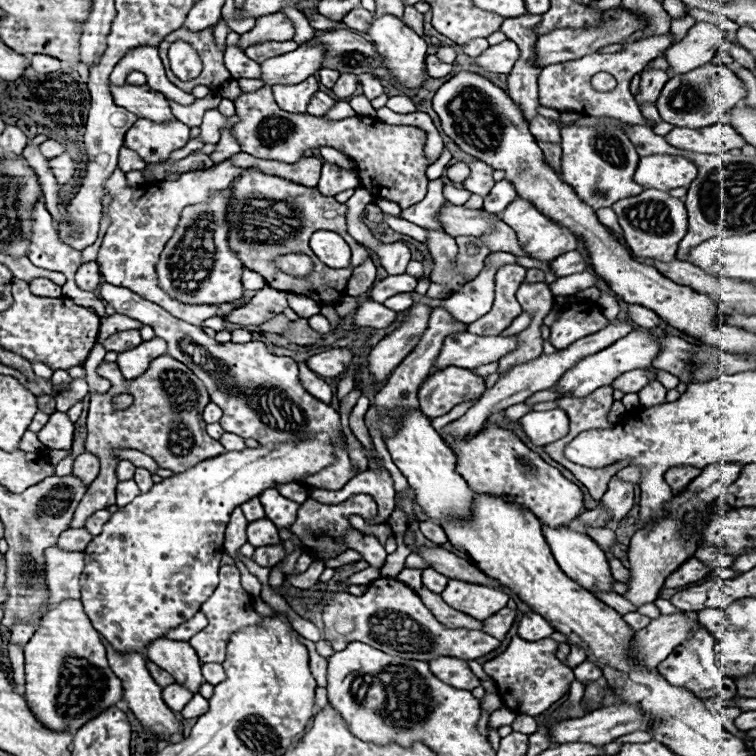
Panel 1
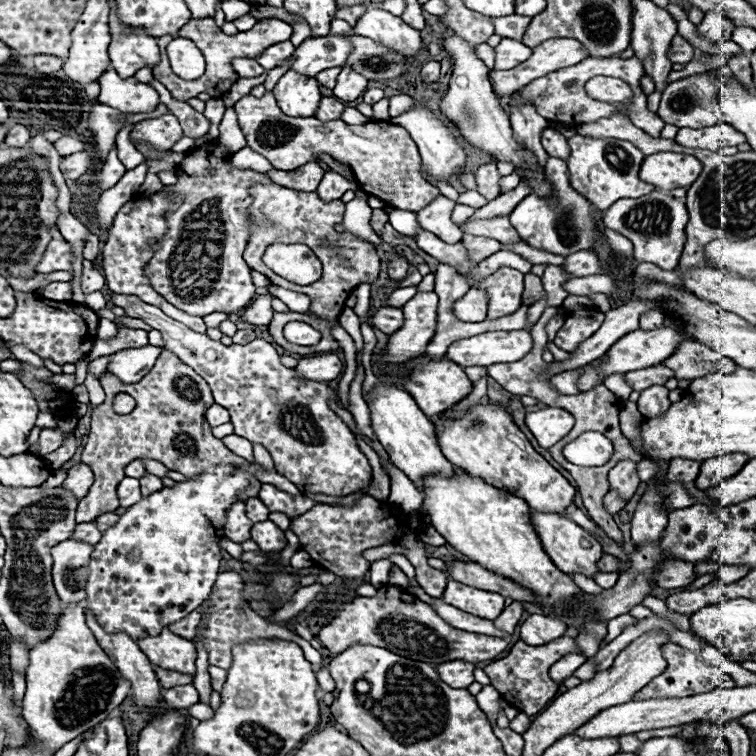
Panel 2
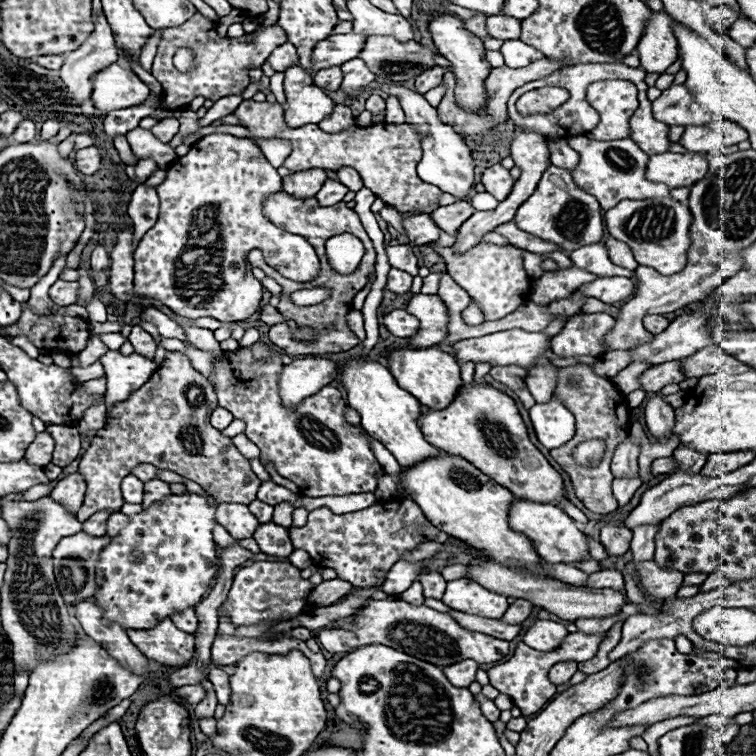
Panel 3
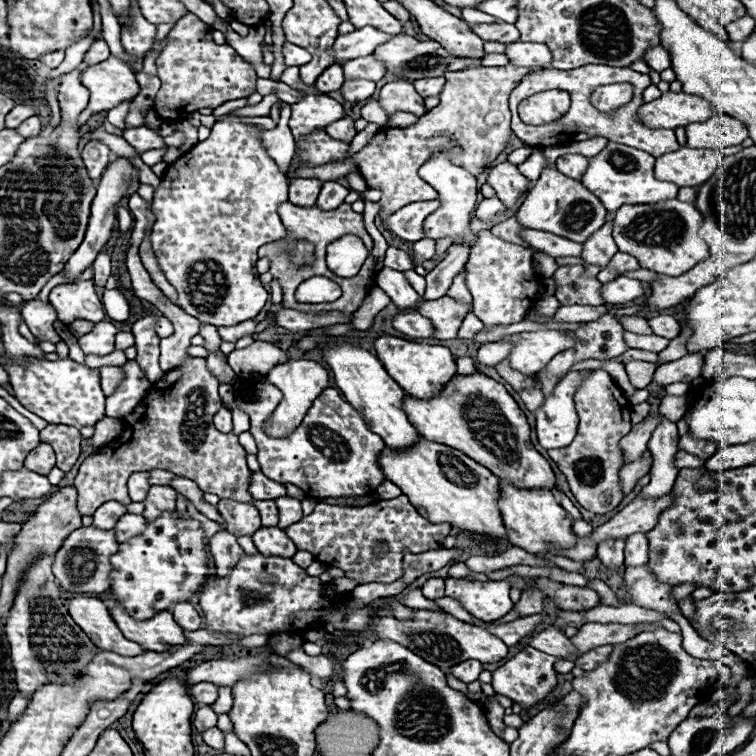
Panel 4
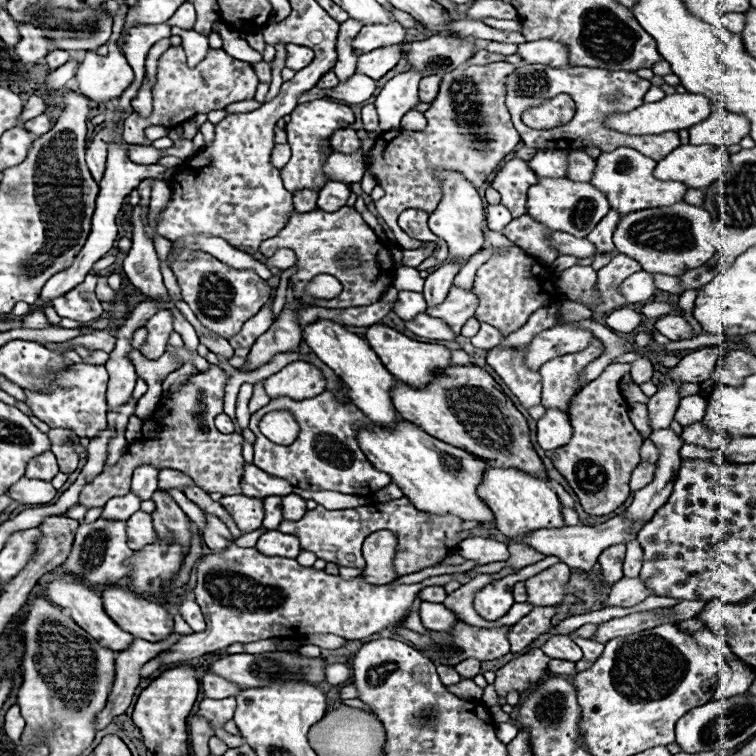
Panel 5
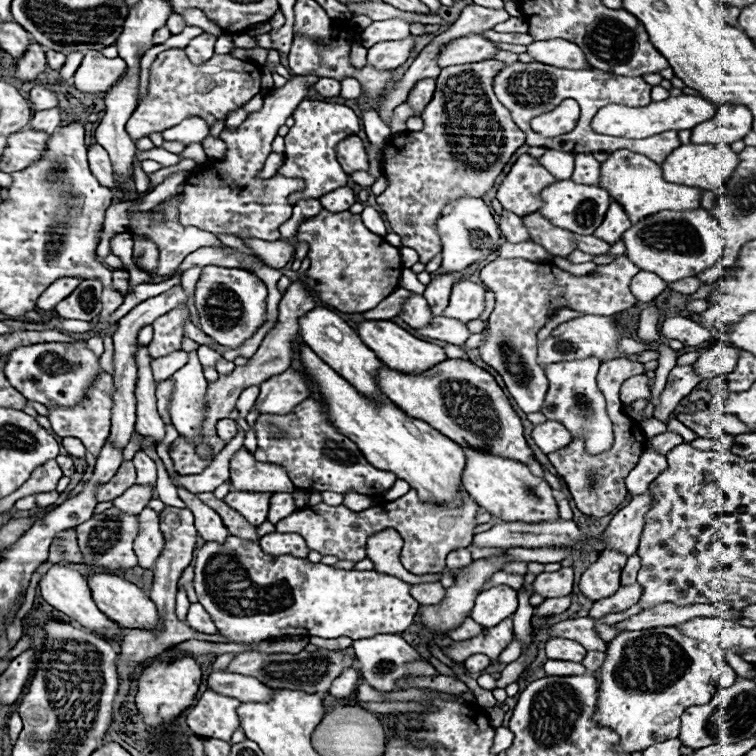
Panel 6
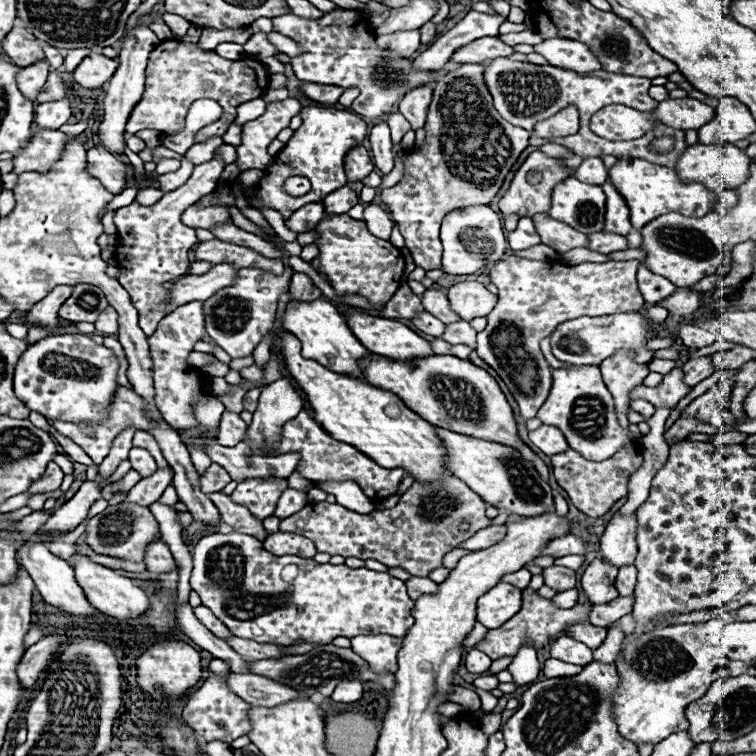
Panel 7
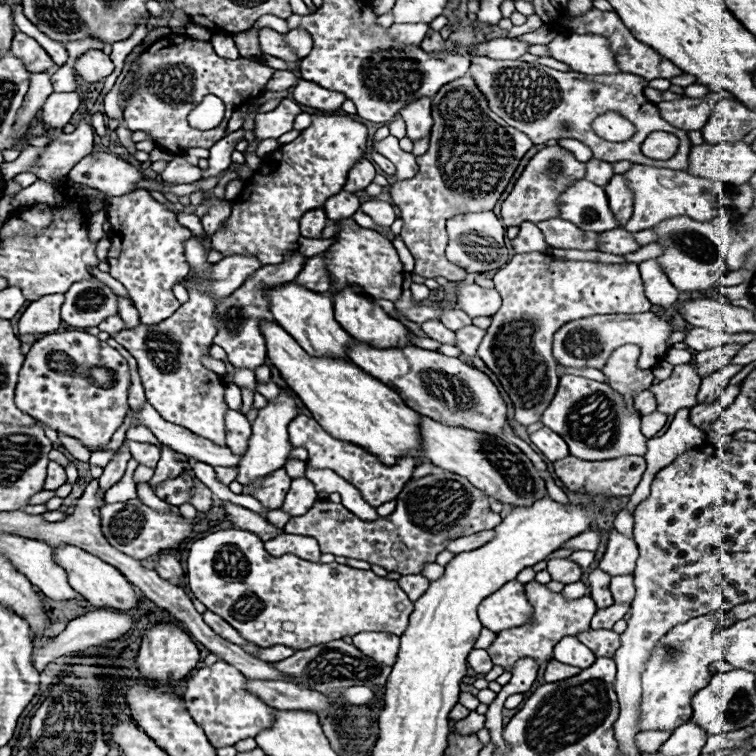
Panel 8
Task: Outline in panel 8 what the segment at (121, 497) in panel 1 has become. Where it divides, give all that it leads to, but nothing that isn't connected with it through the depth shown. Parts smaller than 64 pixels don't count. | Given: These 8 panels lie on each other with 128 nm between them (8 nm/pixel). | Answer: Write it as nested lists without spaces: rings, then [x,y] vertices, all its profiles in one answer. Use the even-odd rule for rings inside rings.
[[[124,440],[124,446],[130,448],[132,458],[136,458],[140,464],[146,464],[146,466],[154,468],[156,462],[160,460],[160,448],[154,446],[154,444],[142,444],[142,442]]]

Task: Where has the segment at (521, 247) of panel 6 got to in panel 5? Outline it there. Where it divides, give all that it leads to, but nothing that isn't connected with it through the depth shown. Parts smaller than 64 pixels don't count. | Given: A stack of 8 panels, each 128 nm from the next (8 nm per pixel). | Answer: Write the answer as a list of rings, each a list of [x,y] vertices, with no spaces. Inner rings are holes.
[[[486,248],[486,250],[480,250],[478,254],[474,254],[474,256],[460,268],[458,276],[454,278],[454,284],[460,286],[460,288],[464,288],[464,290],[470,290],[470,288],[472,288],[472,282],[474,282],[476,270],[478,270],[492,254],[494,254],[492,248]]]

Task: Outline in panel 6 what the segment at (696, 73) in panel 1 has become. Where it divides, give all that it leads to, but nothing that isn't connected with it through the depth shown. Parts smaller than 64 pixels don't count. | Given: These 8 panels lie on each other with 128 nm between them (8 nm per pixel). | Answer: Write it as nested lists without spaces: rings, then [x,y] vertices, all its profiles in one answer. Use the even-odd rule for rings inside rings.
[[[670,96],[662,102],[652,102],[642,108],[632,108],[632,106],[622,106],[622,104],[608,104],[598,110],[598,114],[592,118],[592,128],[598,134],[606,136],[622,136],[622,138],[648,138],[666,130],[692,130],[700,122],[712,118],[716,112],[716,106],[708,102],[702,96]]]

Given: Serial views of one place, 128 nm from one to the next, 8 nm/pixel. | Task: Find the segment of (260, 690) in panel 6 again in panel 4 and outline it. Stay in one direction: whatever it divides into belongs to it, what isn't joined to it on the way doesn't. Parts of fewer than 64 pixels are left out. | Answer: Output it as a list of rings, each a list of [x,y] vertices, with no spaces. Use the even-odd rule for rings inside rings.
[[[200,682],[190,686],[190,694],[198,704],[212,704],[218,698],[218,686],[212,682]]]

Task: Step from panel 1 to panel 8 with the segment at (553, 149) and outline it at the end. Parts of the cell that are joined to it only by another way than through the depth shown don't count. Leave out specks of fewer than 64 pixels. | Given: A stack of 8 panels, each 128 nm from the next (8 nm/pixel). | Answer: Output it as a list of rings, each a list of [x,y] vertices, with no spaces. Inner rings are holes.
[[[576,182],[564,194],[560,194],[560,218],[568,218],[568,222],[576,222],[582,230],[612,230],[618,224],[612,210],[608,208],[608,198],[604,188],[594,182]]]

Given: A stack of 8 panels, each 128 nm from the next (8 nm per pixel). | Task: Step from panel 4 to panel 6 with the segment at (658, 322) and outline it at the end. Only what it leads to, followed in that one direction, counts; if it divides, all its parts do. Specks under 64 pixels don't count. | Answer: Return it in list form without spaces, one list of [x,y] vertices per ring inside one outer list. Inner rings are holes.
[[[672,316],[662,322],[662,336],[680,340],[684,346],[700,346],[712,340],[710,330],[702,328],[698,322],[682,316]]]

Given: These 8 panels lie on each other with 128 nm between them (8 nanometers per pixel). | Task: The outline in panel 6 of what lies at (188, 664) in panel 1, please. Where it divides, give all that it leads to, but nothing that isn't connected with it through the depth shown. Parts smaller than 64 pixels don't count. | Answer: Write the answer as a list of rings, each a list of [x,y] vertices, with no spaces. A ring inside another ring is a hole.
[[[94,572],[86,582],[98,608],[120,626],[156,626],[156,606],[136,584],[108,572]]]

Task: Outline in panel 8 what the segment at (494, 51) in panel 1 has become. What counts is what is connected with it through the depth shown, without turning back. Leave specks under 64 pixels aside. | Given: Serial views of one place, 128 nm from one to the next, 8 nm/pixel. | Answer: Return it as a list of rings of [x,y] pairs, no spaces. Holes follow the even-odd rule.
[[[562,32],[548,44],[552,58],[568,64],[580,74],[620,74],[610,42],[596,34]]]

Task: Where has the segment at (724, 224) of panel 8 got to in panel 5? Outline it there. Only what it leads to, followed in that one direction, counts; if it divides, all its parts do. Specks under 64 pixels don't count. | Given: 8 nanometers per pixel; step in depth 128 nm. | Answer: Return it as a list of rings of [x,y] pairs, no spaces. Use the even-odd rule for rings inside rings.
[[[680,202],[674,206],[638,210],[622,216],[616,232],[614,244],[620,254],[640,262],[642,270],[652,274],[682,276],[692,268],[704,266],[714,256],[714,246],[710,244],[712,236],[712,218],[704,208]]]

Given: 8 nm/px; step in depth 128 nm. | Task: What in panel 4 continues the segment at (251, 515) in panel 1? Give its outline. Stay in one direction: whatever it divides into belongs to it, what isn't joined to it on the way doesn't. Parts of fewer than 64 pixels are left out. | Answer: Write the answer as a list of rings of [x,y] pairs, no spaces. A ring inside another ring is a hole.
[[[254,500],[254,506],[260,510],[262,526],[278,526],[278,510],[274,500]]]

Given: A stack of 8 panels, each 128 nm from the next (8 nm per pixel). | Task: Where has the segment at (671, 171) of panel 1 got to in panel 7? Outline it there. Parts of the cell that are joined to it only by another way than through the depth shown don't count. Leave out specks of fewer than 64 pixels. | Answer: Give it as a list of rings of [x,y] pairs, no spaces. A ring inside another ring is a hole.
[[[694,144],[684,150],[676,164],[678,178],[682,182],[700,182],[713,192],[721,192],[724,188],[732,189],[742,186],[750,176],[750,158],[744,154],[744,150],[736,148],[734,144]]]

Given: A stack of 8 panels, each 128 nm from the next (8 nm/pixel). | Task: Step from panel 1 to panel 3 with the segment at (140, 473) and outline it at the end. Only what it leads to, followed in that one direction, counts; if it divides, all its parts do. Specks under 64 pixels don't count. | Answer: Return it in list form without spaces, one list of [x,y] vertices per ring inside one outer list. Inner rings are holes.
[[[154,478],[152,482],[146,482],[144,484],[144,502],[142,502],[142,506],[144,508],[150,508],[154,502],[158,502],[160,498],[166,498],[170,494],[172,494],[170,492],[170,486],[166,482]]]

